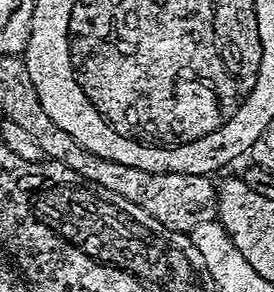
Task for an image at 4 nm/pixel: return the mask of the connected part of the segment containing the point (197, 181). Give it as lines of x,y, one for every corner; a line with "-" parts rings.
130,165
126,171
116,171
116,175
128,175
128,179
132,179
132,183
120,183
120,179
116,179
116,187
124,191
124,197
134,205
146,209
150,217
171,231
191,233
198,225
217,222
218,187
211,183
213,180
207,175
163,175
140,165

